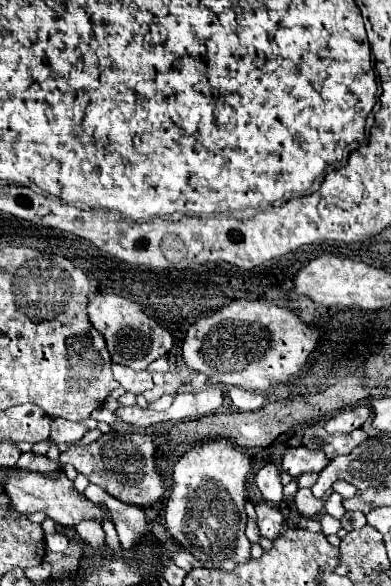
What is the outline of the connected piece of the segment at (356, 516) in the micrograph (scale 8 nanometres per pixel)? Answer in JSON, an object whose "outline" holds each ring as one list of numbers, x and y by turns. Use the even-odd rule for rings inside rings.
{"outline":[[359,511,346,512,340,519,340,522,342,528,347,532,355,529,361,529,367,524,366,516]]}

